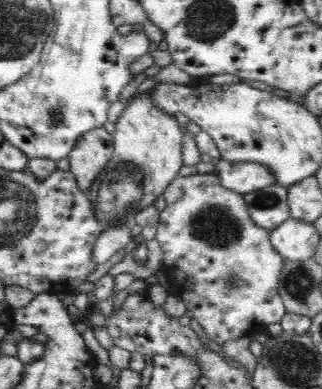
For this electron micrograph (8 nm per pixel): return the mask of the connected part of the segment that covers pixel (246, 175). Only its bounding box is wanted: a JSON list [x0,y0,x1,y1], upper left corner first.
[214,157,277,194]

